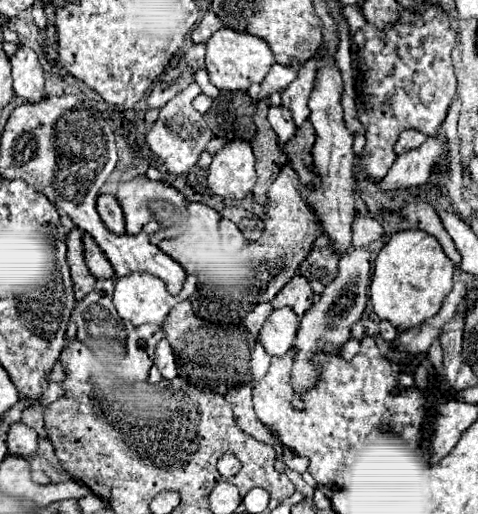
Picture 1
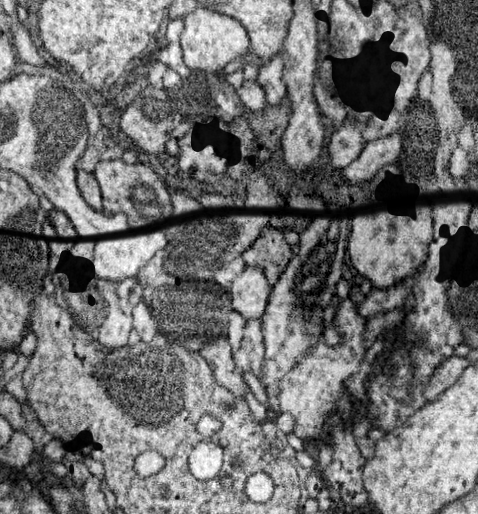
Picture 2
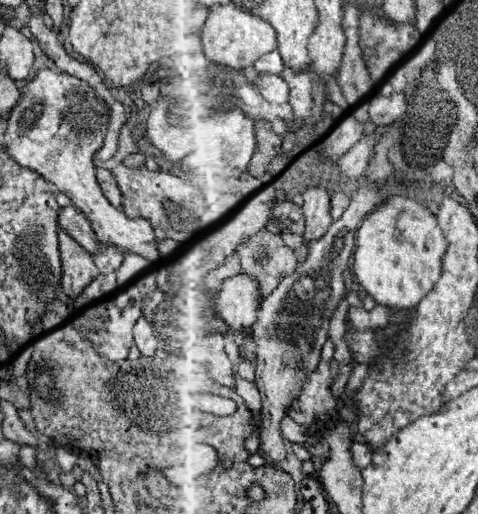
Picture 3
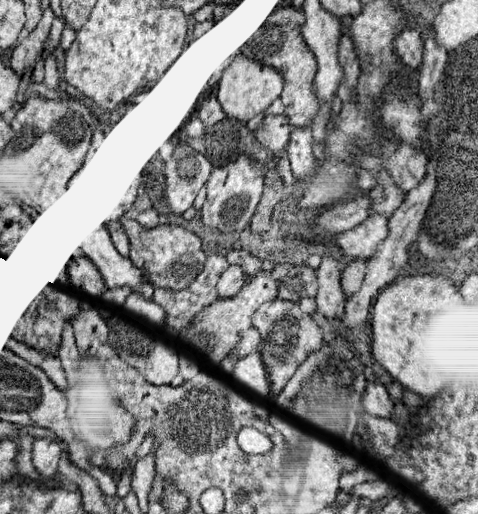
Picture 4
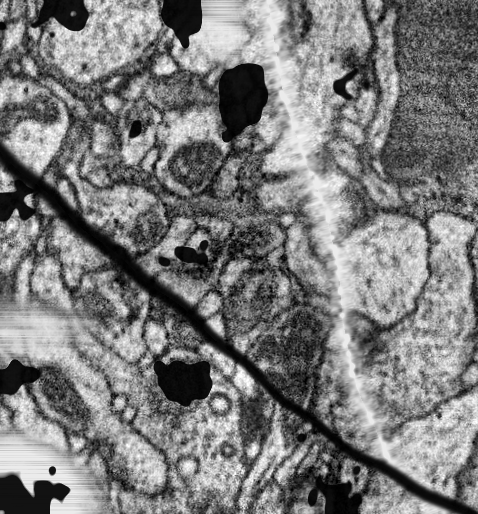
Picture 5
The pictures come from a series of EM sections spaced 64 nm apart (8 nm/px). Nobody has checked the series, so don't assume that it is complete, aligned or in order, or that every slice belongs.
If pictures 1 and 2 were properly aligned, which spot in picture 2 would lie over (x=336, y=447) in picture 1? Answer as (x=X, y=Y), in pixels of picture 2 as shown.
(x=318, y=405)

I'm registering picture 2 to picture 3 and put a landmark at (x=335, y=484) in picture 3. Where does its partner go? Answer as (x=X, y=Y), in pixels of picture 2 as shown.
(x=337, y=477)

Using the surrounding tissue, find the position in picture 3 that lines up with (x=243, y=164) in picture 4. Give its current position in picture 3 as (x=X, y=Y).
(x=235, y=109)

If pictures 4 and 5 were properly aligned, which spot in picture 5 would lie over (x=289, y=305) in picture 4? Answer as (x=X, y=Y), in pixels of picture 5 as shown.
(x=258, y=262)

